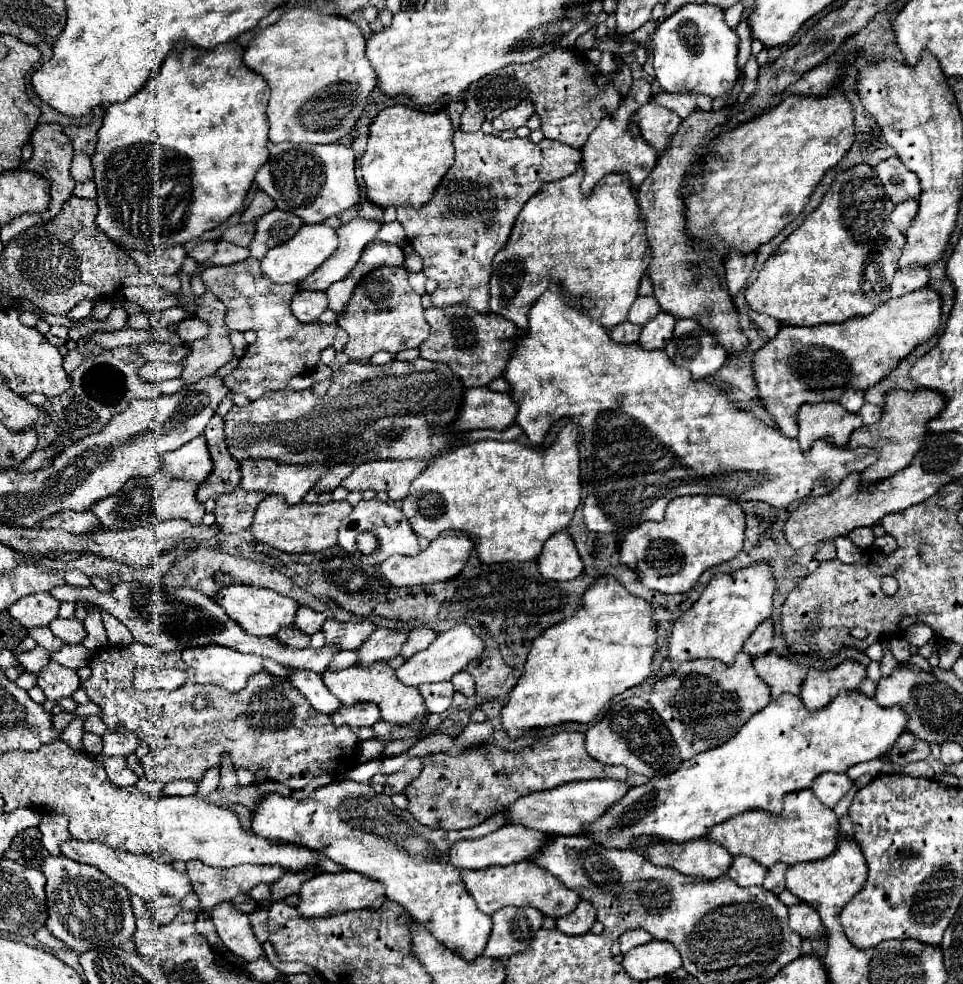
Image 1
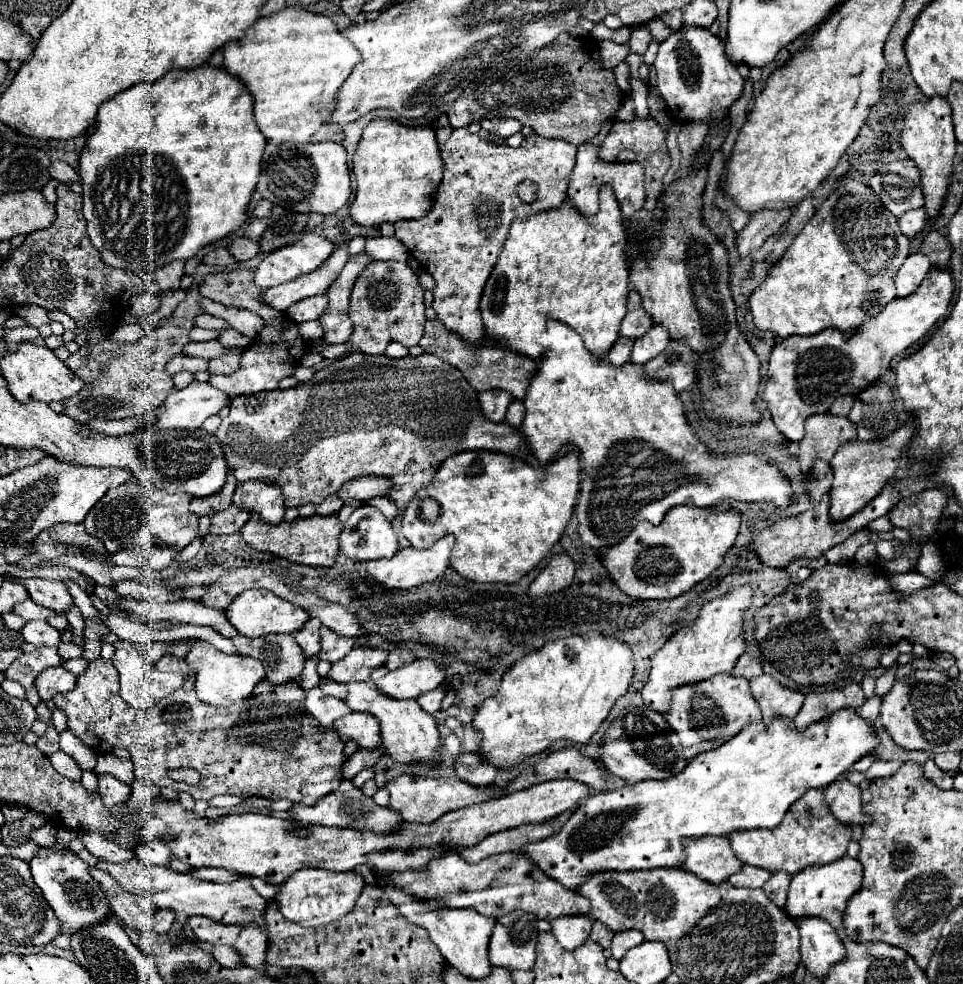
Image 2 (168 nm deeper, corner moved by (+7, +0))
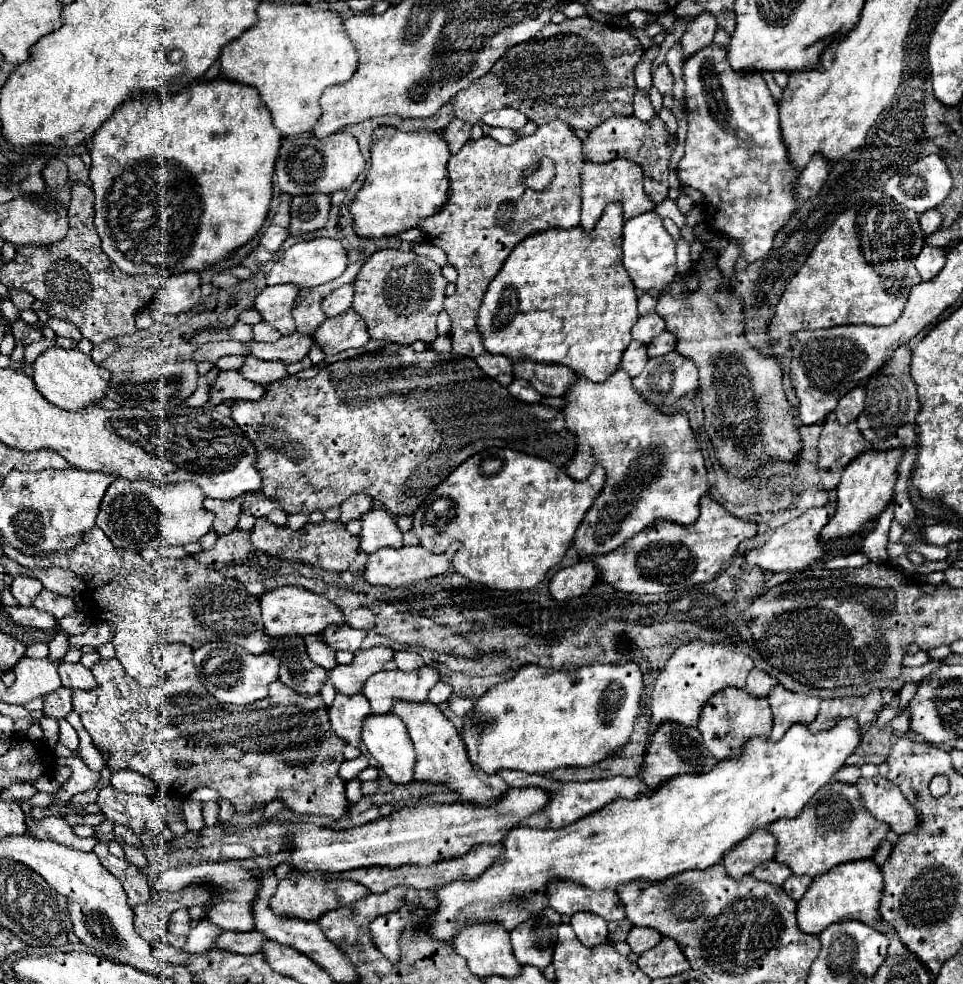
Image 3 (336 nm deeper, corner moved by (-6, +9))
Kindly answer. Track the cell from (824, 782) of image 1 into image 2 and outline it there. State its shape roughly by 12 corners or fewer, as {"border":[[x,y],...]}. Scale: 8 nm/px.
{"border":[[841,778],[827,786],[825,800],[843,824],[865,826],[861,788]]}

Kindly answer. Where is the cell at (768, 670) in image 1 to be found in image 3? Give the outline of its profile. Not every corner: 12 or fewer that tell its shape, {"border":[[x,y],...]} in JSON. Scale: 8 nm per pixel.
{"border":[[780,683],[768,693],[778,741],[794,723],[812,723],[818,697]]}

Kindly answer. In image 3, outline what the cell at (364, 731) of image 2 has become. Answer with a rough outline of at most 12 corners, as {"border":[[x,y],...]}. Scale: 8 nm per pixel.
{"border":[[394,713],[362,721],[364,749],[394,783],[414,779],[414,747]]}

